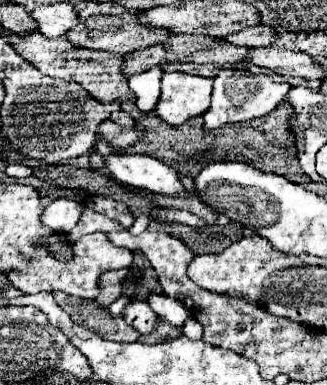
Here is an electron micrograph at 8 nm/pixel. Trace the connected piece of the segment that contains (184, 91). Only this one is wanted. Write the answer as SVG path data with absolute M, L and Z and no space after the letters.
M164 73L162 95L156 105L156 115L170 125L182 125L196 115L204 115L210 107L212 77L188 73Z

